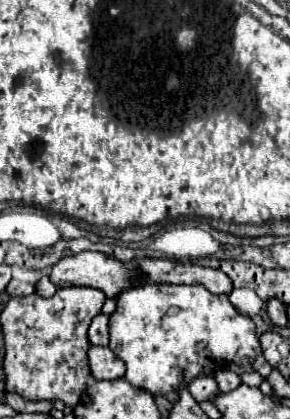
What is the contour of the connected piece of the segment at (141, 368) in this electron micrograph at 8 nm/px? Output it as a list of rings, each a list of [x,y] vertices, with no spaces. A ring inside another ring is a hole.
[[[147,283],[121,293],[121,297],[117,297],[117,311],[111,315],[111,321],[109,321],[109,335],[111,335],[109,347],[127,365],[125,379],[131,385],[145,387],[153,395],[163,393],[169,401],[177,397],[173,393],[173,387],[187,385],[189,381],[201,375],[213,375],[215,369],[231,361],[237,365],[249,365],[261,353],[261,345],[255,335],[255,323],[247,315],[241,315],[231,305],[227,295],[209,293],[203,285]],[[171,307],[177,307],[179,311],[173,315],[167,315]]]

